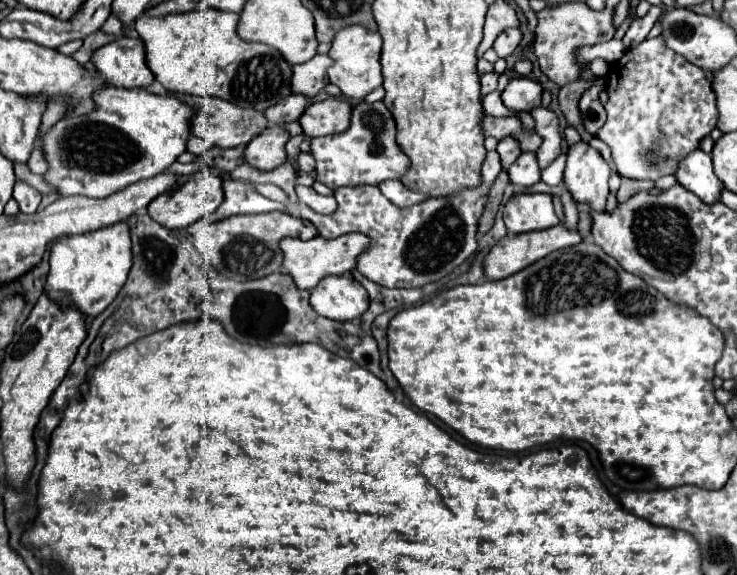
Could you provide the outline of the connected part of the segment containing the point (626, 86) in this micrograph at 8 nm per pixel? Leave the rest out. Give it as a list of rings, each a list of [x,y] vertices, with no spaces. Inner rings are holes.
[[[662,36],[648,38],[638,46],[626,50],[616,64],[610,64],[606,84],[608,84],[606,90],[610,96],[610,100],[606,102],[608,120],[598,130],[598,136],[612,148],[614,170],[624,178],[656,180],[660,176],[674,174],[678,162],[688,152],[660,152],[662,144],[668,142],[674,146],[674,150],[696,150],[698,142],[704,136],[708,136],[716,126],[716,118],[718,118],[716,96],[710,86],[710,80],[706,80],[704,76],[704,70],[696,68],[694,64],[690,64],[688,60],[684,60],[682,56],[666,48]]]

